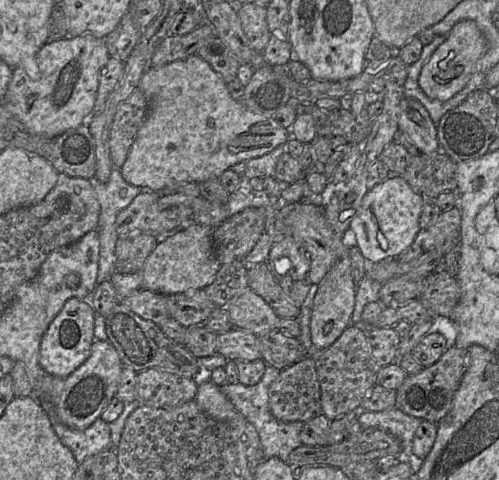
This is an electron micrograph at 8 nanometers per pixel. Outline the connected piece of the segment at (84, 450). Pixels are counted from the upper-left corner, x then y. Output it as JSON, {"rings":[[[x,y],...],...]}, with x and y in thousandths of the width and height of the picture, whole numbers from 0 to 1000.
{"rings":[[[74,827],[74,833],[94,860],[112,906],[142,938],[156,967],[182,948],[222,933],[218,881],[200,869],[166,896],[144,894],[118,877],[98,829]]]}

